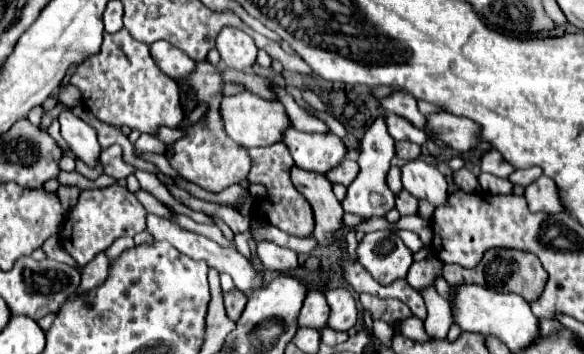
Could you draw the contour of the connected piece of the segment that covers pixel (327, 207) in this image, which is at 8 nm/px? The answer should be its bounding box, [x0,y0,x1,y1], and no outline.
[292,167,344,245]

